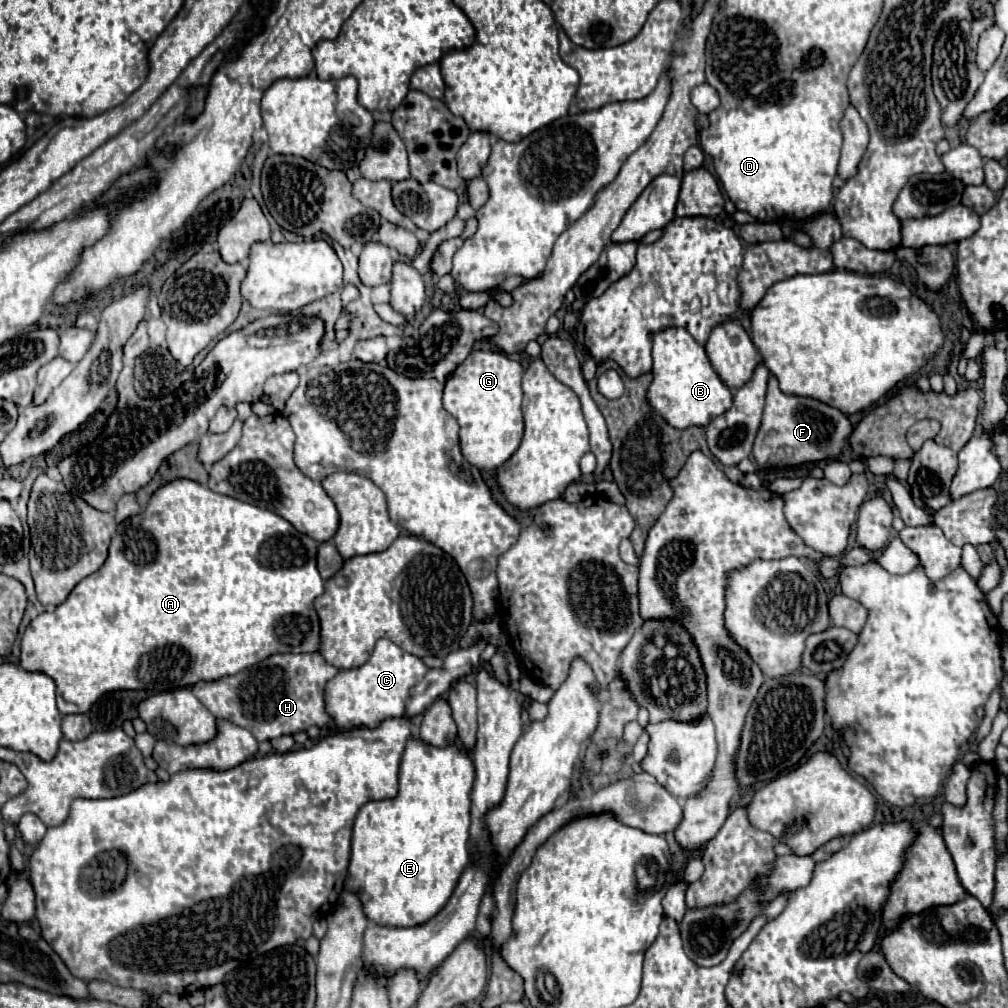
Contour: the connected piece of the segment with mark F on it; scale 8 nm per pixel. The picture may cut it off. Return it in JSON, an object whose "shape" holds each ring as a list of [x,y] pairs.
{"shape":[[[769,376],[767,404],[761,420],[759,434],[755,438],[753,454],[759,466],[795,466],[803,462],[833,460],[841,454],[847,436],[851,434],[851,422],[837,408],[831,408],[819,400],[785,394],[779,388],[775,376]]]}

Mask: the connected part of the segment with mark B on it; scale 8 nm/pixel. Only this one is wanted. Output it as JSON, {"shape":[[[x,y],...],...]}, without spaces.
{"shape":[[[667,328],[653,336],[653,384],[649,386],[649,404],[679,430],[707,426],[733,406],[731,388],[719,378],[709,362],[705,348],[685,330]]]}

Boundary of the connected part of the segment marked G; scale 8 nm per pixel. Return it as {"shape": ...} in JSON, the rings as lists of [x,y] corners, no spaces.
{"shape":[[[477,350],[449,376],[443,394],[443,408],[459,422],[461,452],[481,470],[501,468],[519,448],[523,438],[523,368],[501,352]]]}

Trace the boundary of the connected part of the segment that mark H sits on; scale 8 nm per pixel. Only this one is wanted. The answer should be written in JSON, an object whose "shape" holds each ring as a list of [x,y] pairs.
{"shape":[[[319,652],[313,654],[273,654],[261,664],[255,664],[239,674],[225,676],[215,682],[197,682],[193,694],[219,720],[229,720],[247,728],[259,742],[273,740],[285,734],[297,734],[309,726],[323,728],[329,722],[325,710],[325,684],[339,670],[325,662]]]}

